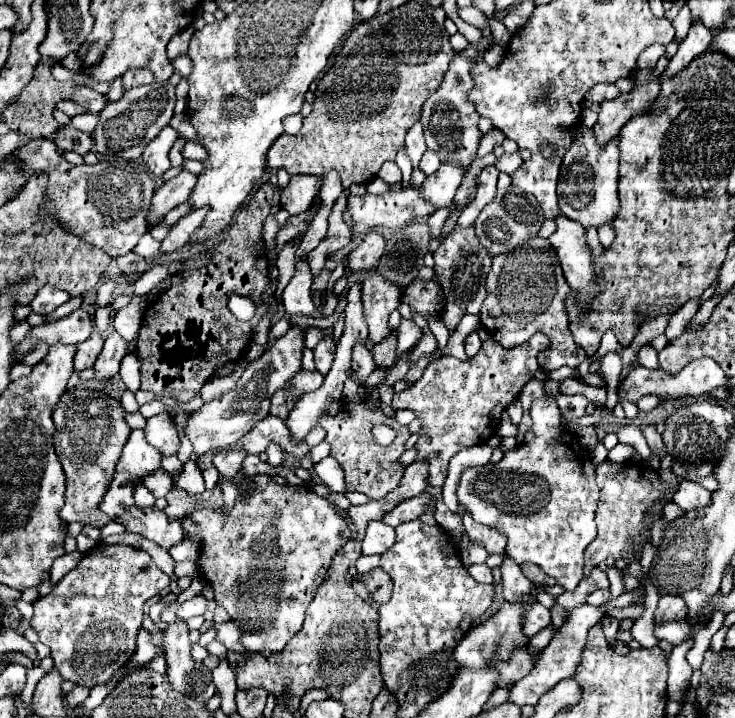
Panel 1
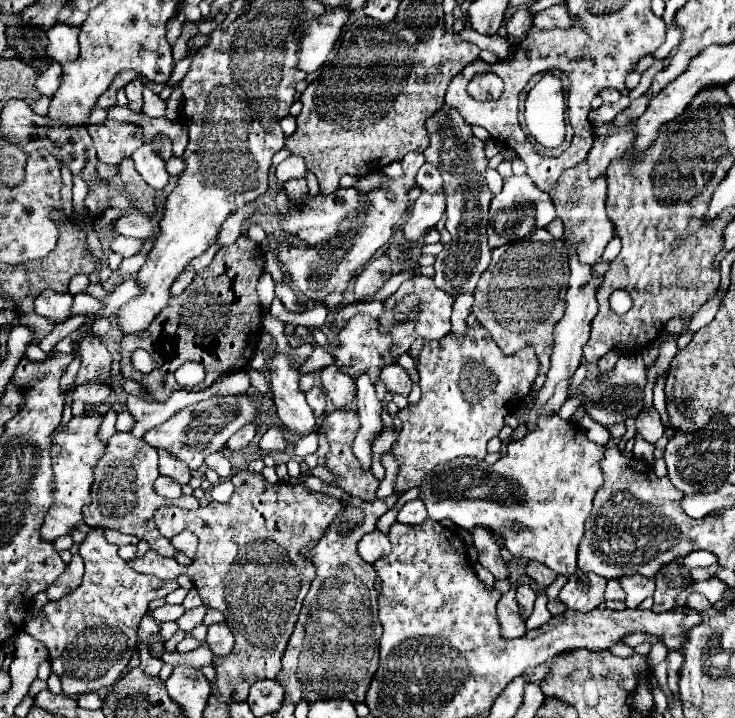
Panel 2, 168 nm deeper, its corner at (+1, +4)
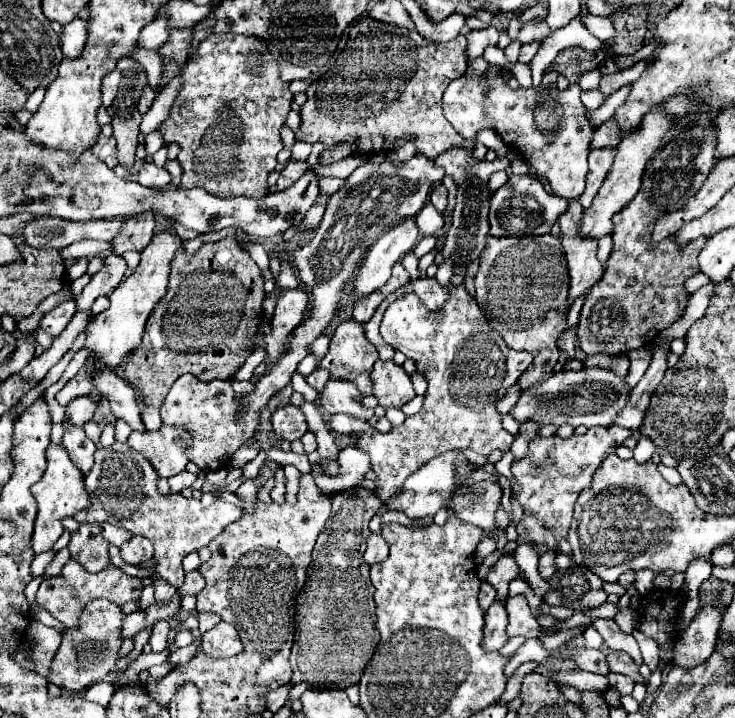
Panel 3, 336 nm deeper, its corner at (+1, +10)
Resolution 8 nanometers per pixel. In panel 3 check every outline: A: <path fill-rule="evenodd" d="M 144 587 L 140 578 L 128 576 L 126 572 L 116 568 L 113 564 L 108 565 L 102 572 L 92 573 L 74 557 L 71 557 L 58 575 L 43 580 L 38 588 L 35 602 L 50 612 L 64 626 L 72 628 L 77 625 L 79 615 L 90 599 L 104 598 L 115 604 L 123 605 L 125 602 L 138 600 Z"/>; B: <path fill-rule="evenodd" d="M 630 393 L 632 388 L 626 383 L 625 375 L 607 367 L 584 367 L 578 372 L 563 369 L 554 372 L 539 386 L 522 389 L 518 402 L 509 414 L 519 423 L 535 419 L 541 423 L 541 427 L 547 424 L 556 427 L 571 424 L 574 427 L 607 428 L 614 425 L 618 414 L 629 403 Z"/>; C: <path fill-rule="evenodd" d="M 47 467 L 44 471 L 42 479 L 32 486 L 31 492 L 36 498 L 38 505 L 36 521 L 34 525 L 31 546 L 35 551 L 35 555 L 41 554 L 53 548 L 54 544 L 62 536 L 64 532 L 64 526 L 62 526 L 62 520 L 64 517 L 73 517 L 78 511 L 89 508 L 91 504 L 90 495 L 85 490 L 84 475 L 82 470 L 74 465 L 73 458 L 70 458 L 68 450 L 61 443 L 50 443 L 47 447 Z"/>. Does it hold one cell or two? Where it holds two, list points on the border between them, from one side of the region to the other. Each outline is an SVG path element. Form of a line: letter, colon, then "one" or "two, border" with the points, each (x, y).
A: one
B: one
C: one

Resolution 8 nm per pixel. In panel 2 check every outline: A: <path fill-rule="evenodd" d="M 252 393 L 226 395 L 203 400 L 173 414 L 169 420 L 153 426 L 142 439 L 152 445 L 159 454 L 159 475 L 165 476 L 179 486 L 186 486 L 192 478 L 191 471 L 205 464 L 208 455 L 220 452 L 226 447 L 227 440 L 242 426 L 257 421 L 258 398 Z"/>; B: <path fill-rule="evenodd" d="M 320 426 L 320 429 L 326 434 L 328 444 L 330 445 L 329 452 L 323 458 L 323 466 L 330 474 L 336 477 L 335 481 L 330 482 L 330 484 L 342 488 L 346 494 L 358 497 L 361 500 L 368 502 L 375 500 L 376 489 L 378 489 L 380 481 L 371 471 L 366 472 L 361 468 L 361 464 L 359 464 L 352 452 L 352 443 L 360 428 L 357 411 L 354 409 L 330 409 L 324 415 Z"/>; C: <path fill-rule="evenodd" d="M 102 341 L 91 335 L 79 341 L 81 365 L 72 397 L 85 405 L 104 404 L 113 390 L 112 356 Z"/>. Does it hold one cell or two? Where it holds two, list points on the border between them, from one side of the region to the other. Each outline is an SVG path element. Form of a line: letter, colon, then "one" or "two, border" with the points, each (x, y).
A: two, border (157, 449), (160, 448), (169, 452), (191, 470)
B: one
C: two, border (109, 384), (101, 381), (88, 381), (78, 386)

